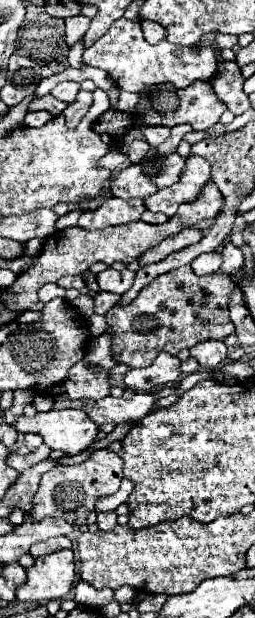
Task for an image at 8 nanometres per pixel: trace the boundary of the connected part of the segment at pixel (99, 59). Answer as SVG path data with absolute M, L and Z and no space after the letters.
M121 17L111 25L107 35L103 35L97 43L93 43L93 47L85 49L83 63L107 71L111 79L115 81L115 85L123 91L139 93L151 85L161 85L161 83L171 83L177 89L185 89L195 81L213 79L217 71L213 41L217 41L219 47L233 47L237 43L237 37L235 35L205 35L203 43L199 43L195 51L191 51L189 47L175 47L173 43L167 43L165 39L159 45L149 45L143 39L141 23Z

